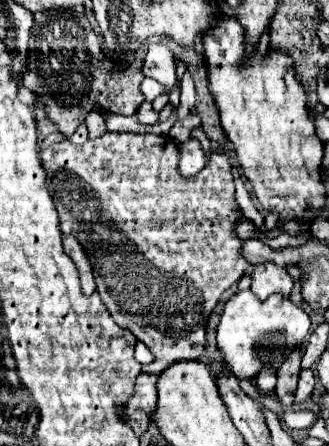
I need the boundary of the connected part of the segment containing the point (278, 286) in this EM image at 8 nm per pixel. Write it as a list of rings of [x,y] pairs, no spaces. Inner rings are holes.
[[[262,263],[252,269],[252,287],[250,289],[260,301],[266,301],[268,295],[272,293],[282,293],[284,297],[288,297],[292,287],[294,287],[294,281],[288,275],[288,271],[280,269],[274,263]]]

